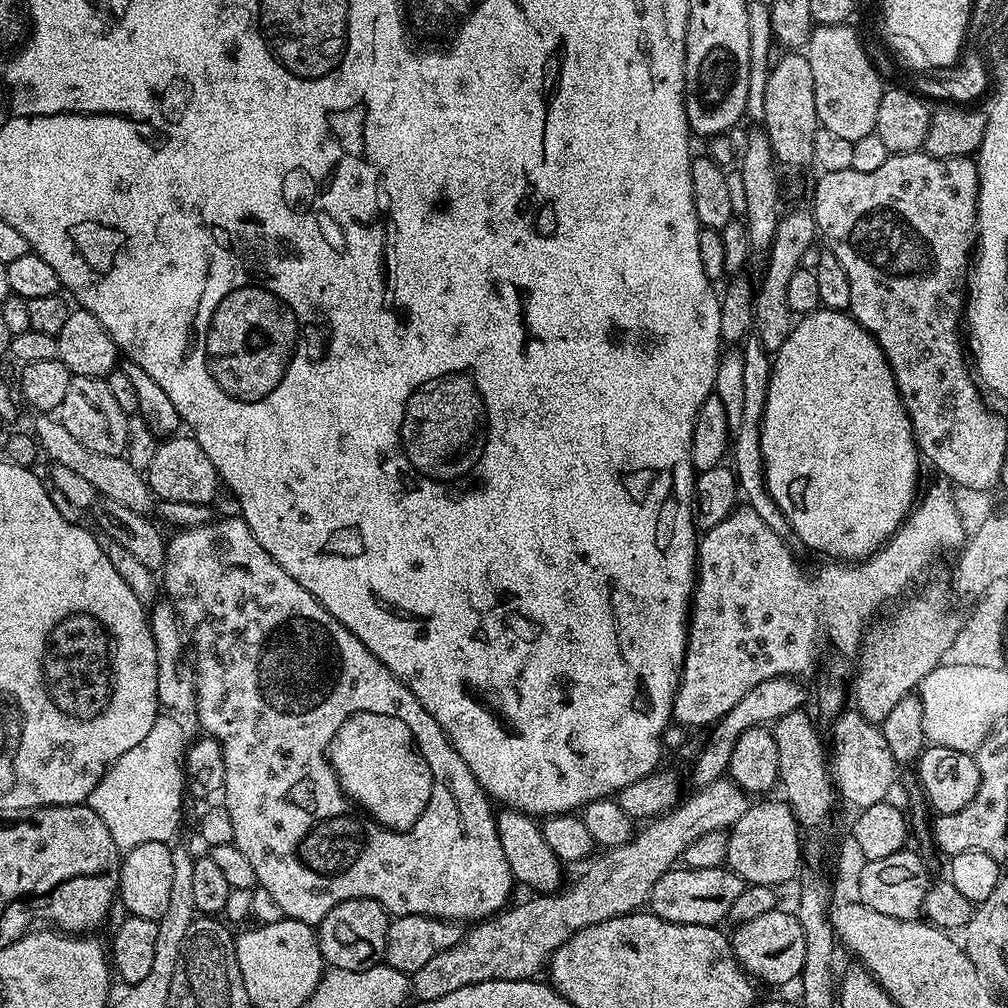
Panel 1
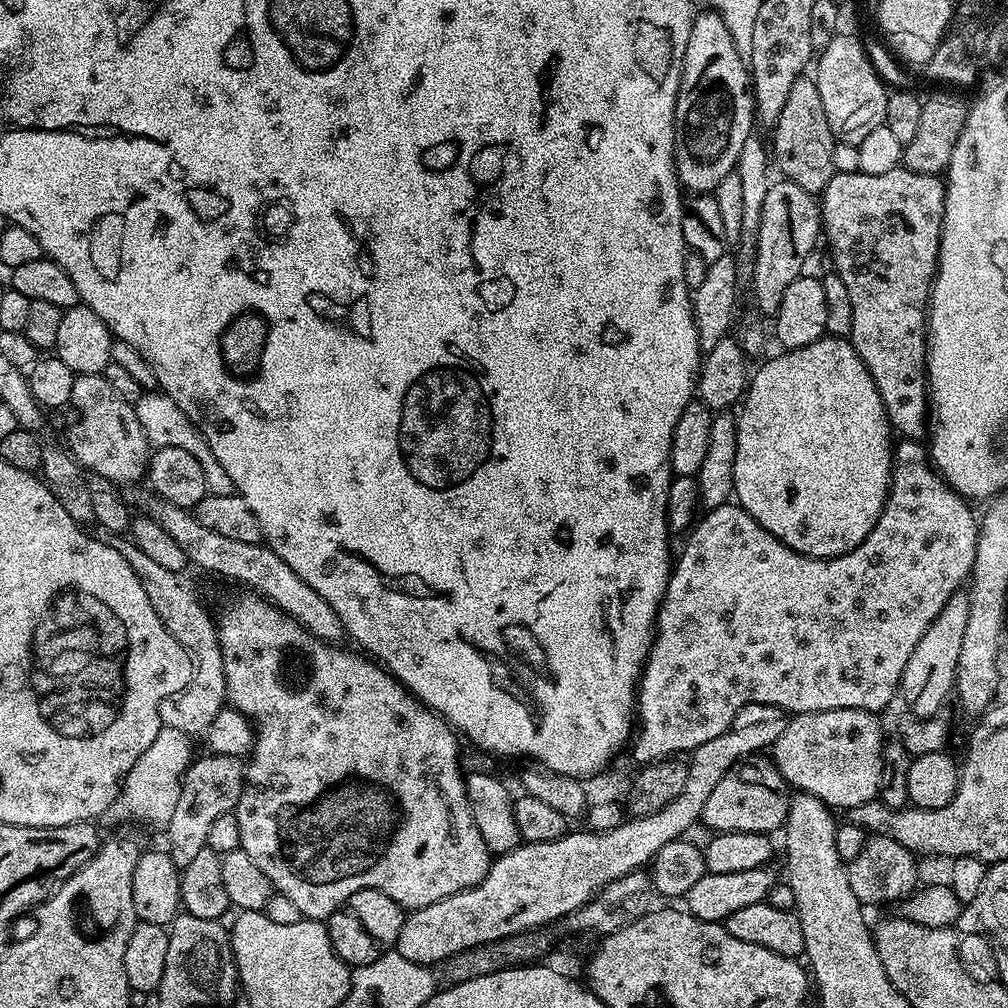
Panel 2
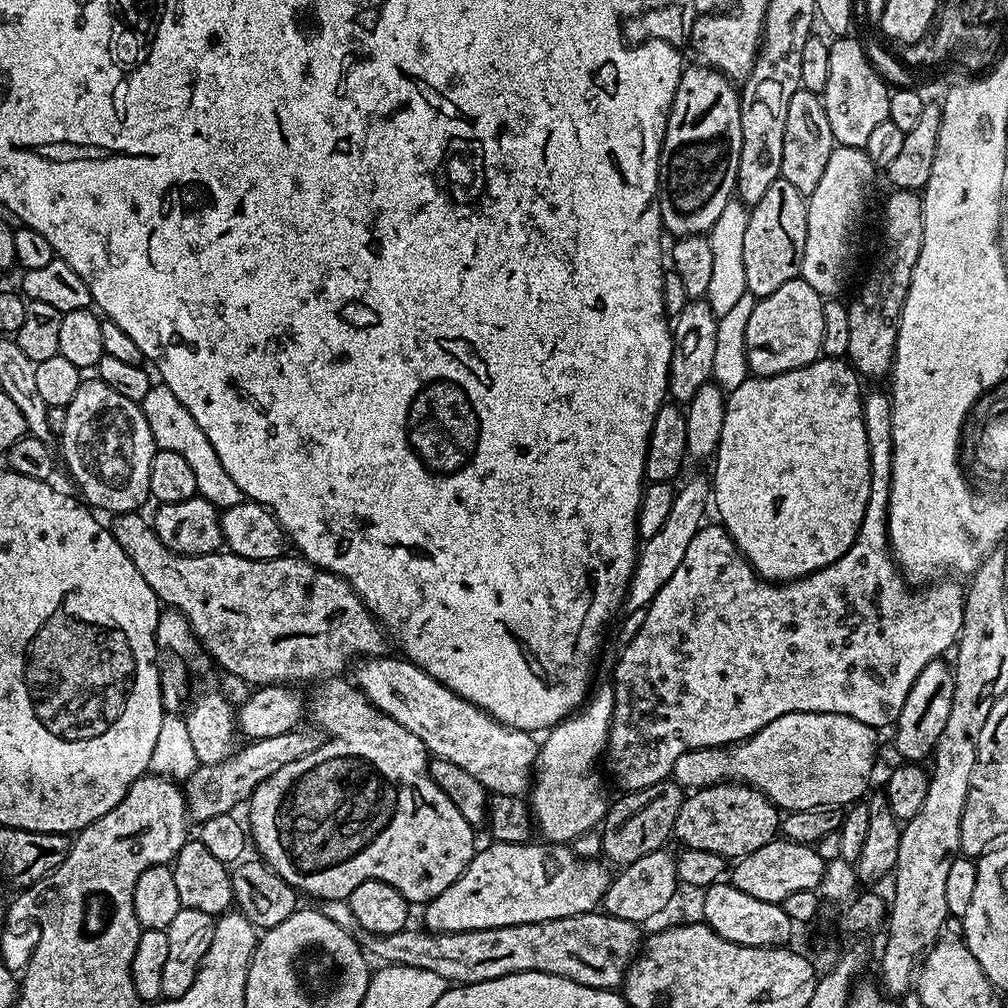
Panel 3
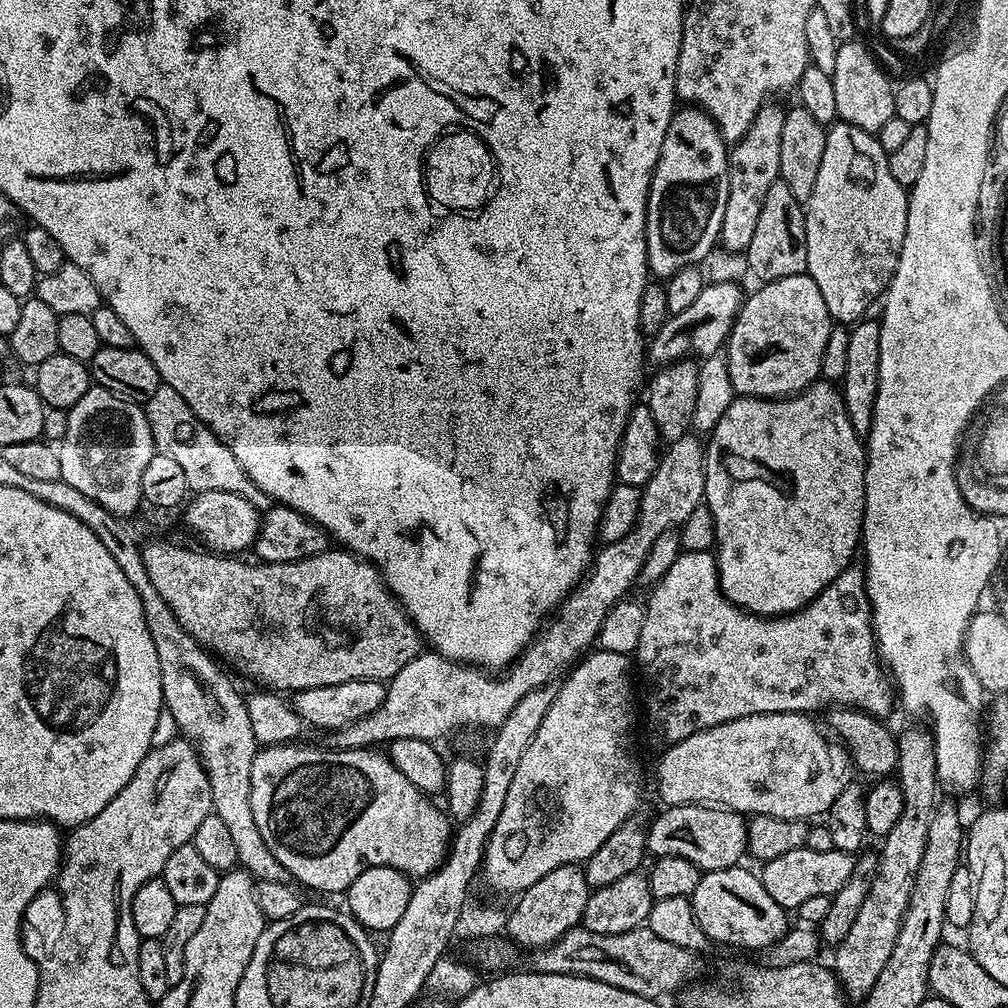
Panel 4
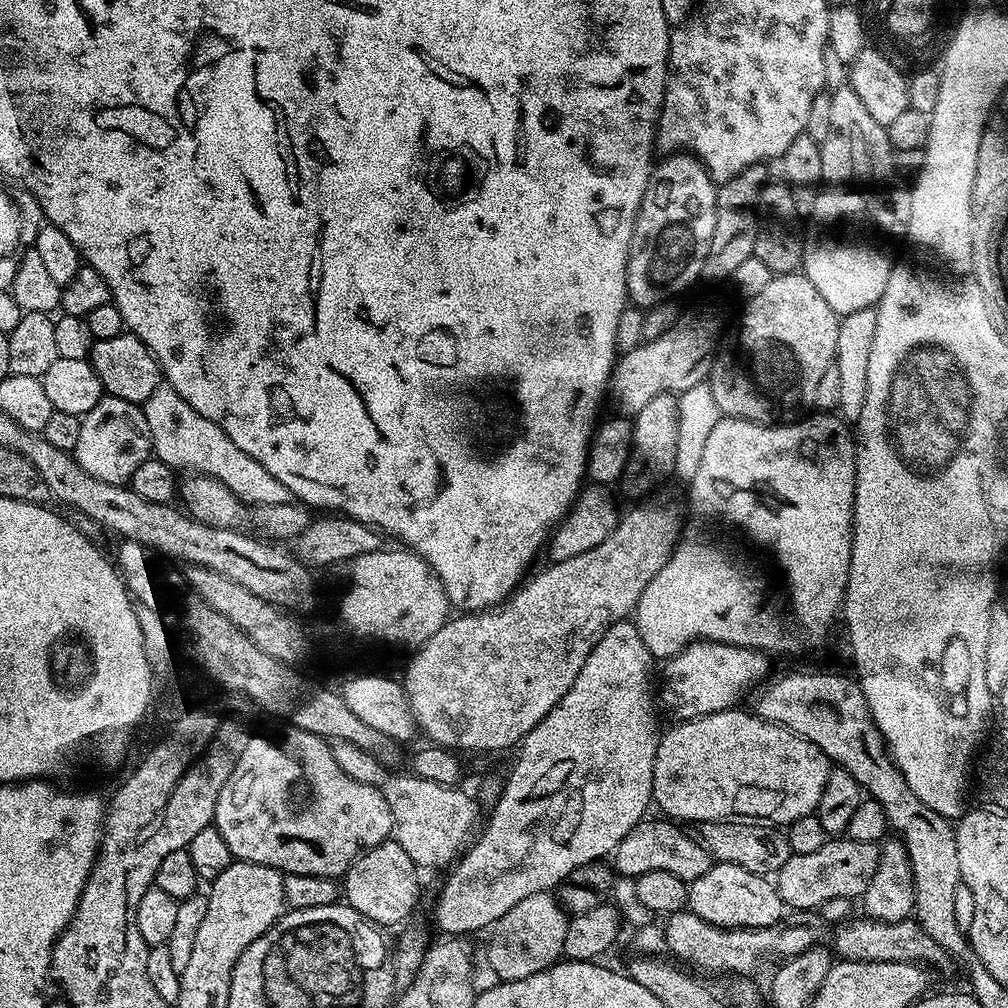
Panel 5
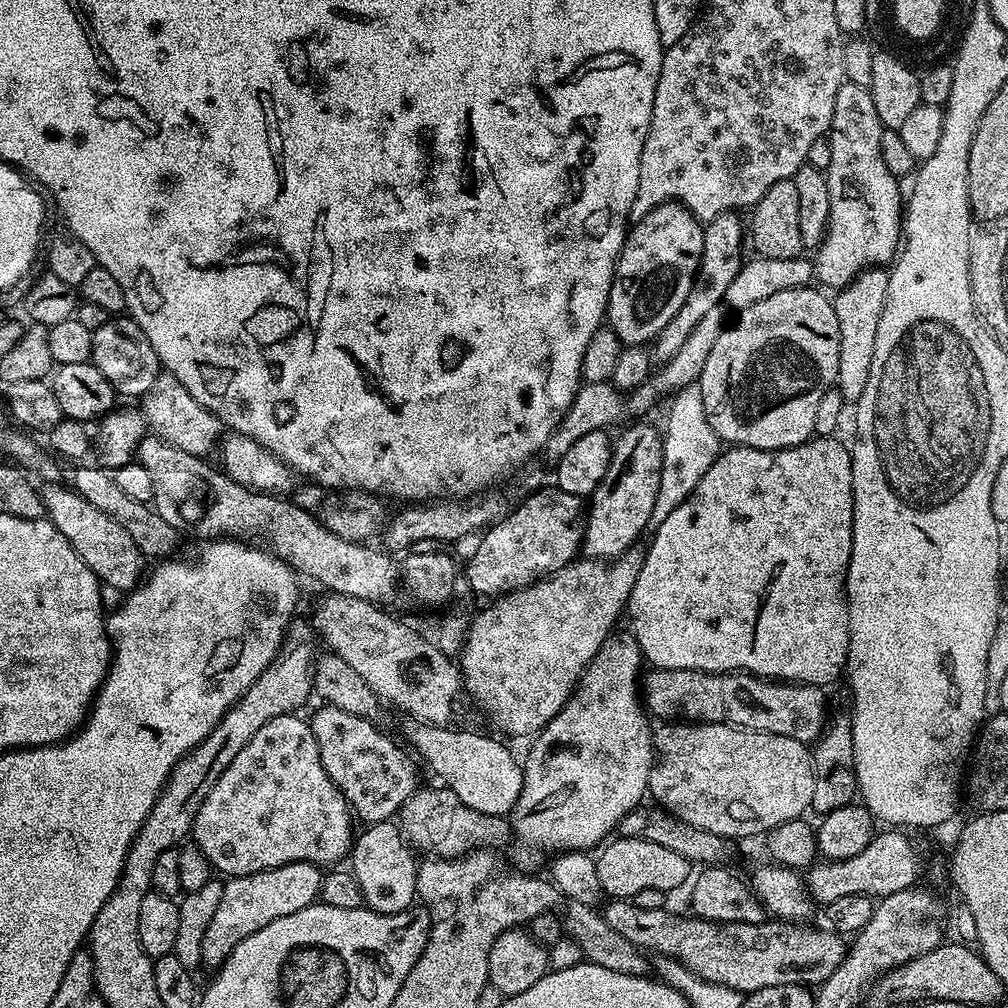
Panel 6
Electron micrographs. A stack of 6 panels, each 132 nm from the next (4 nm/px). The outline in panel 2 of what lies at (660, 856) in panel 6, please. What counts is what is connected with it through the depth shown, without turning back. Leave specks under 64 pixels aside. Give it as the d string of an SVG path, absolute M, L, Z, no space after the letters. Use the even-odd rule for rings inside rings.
M757 754L745 758L736 764L714 786L714 794L706 801L700 820L706 827L718 832L762 832L772 834L772 831L783 829L784 820L788 817L788 802L790 785L782 778L771 759Z

